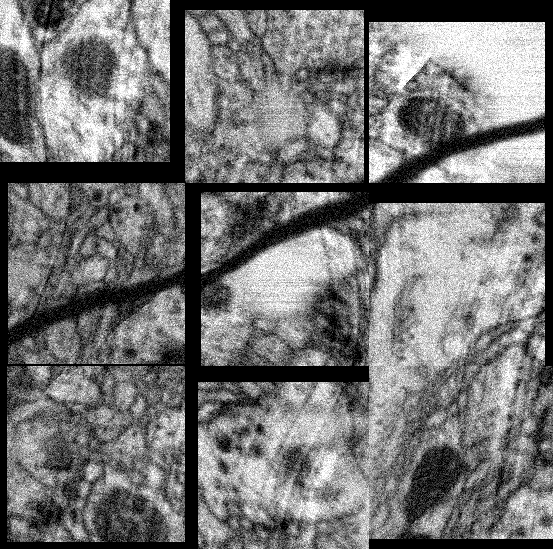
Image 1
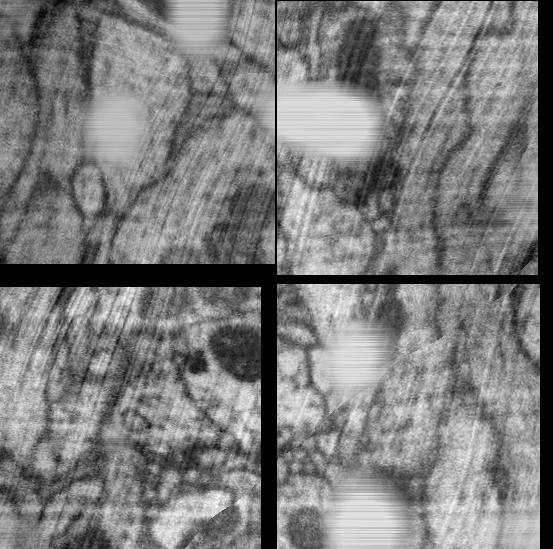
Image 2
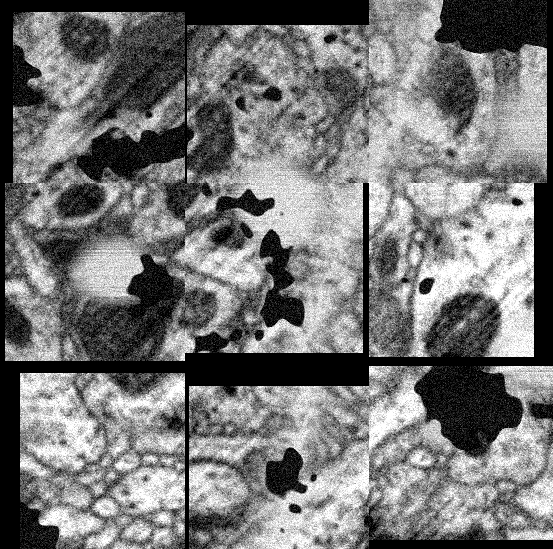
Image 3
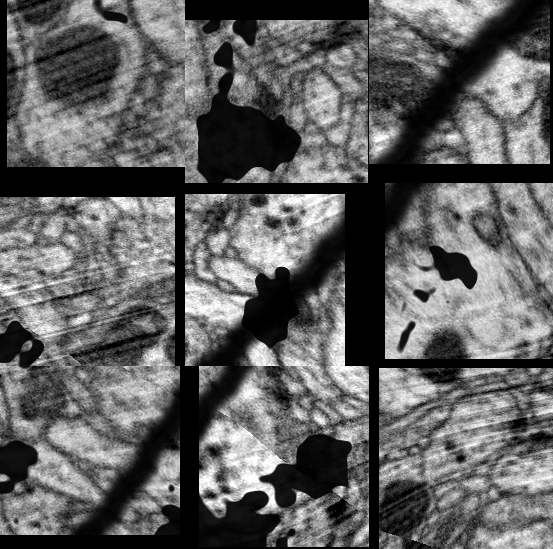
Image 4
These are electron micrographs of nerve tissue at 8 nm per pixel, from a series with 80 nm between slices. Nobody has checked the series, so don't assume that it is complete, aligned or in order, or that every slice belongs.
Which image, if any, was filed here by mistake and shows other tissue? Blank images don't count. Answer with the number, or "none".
2

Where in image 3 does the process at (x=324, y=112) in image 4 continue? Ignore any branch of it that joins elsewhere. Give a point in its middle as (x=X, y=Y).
(x=381, y=61)

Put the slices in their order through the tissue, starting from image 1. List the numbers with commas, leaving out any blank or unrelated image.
1, 4, 3

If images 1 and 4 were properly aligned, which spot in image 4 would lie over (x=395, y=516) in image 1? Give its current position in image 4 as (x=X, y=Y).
(x=392, y=543)

